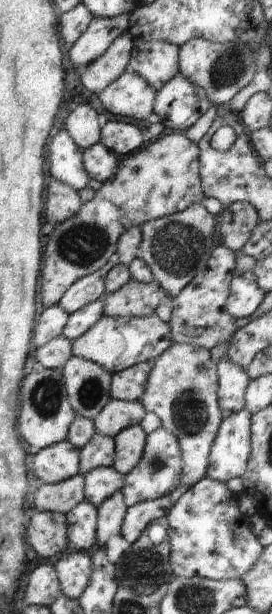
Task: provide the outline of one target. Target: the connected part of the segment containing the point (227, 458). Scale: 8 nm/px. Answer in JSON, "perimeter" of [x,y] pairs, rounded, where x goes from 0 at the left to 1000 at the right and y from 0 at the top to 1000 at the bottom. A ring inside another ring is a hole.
{"perimeter":[[[893,664],[820,682],[768,739],[768,779],[835,787],[901,770],[923,738],[923,676]]]}

